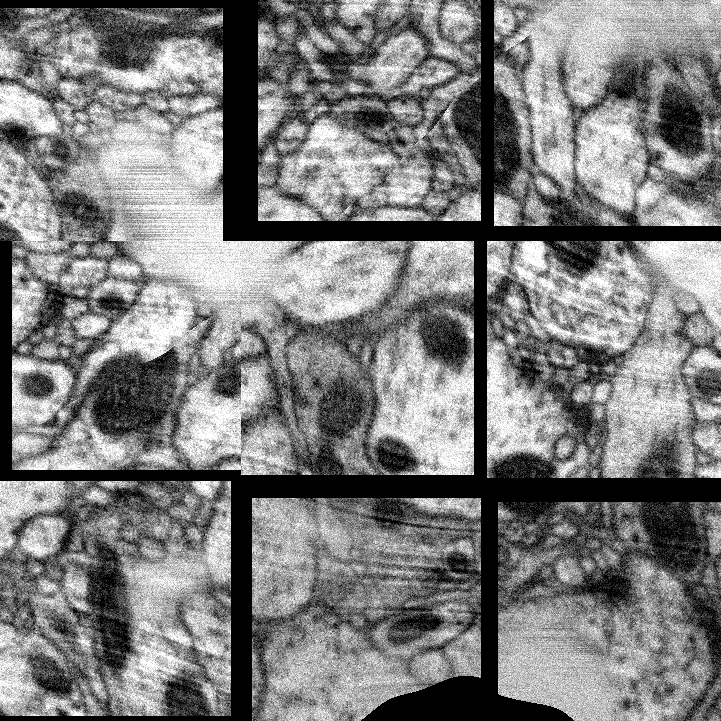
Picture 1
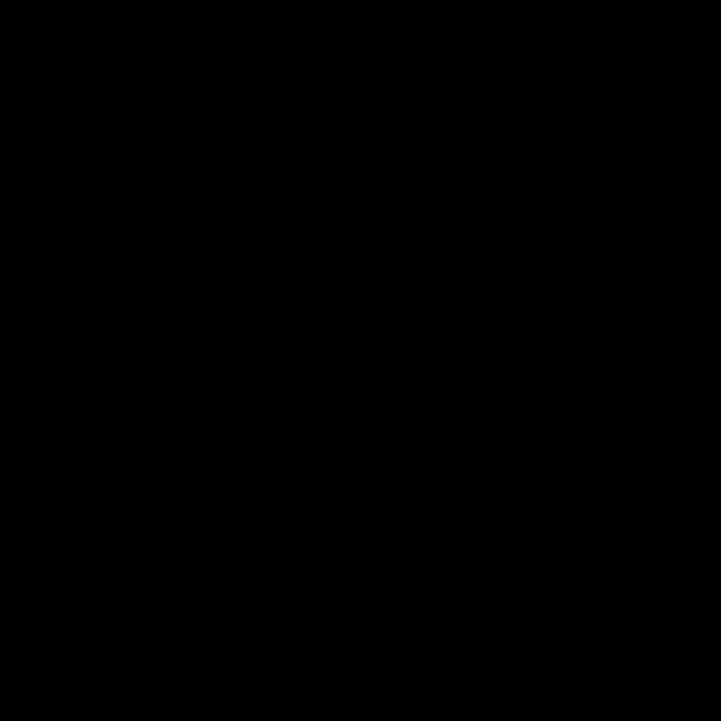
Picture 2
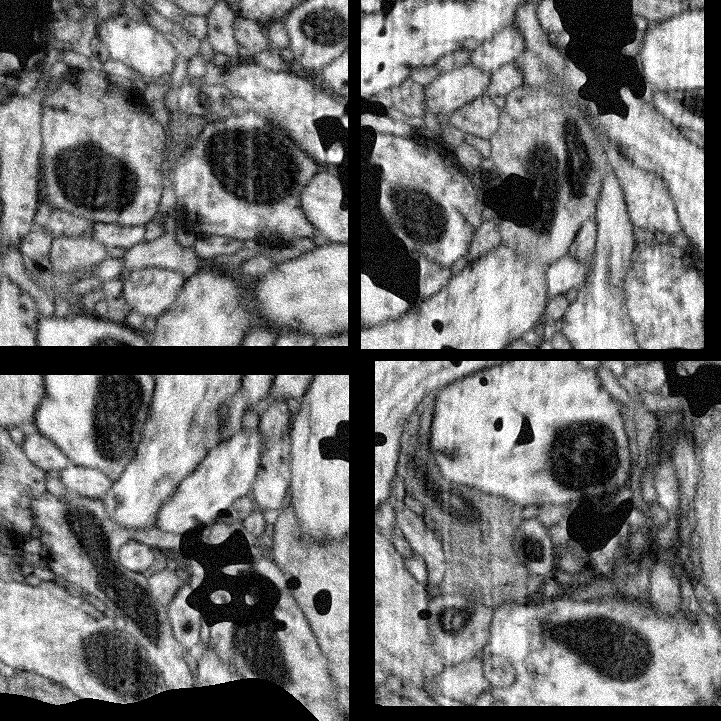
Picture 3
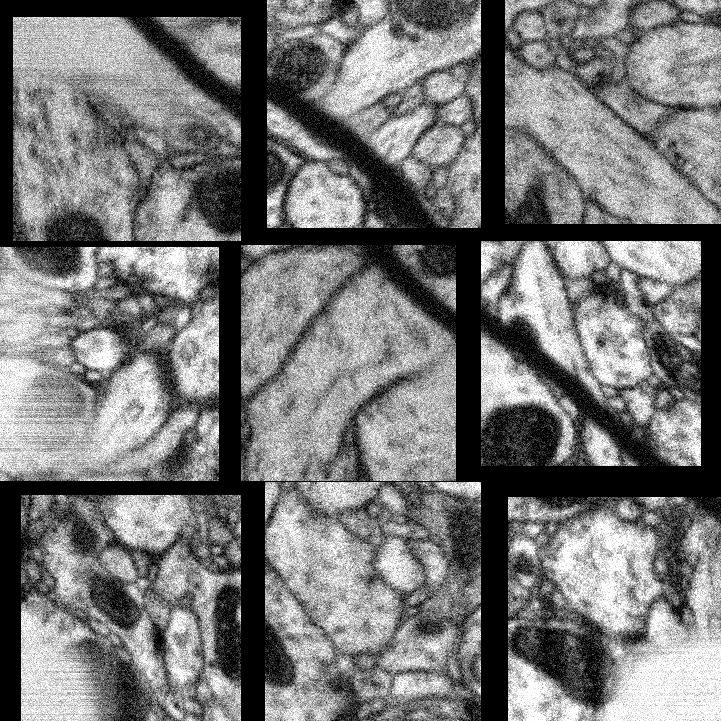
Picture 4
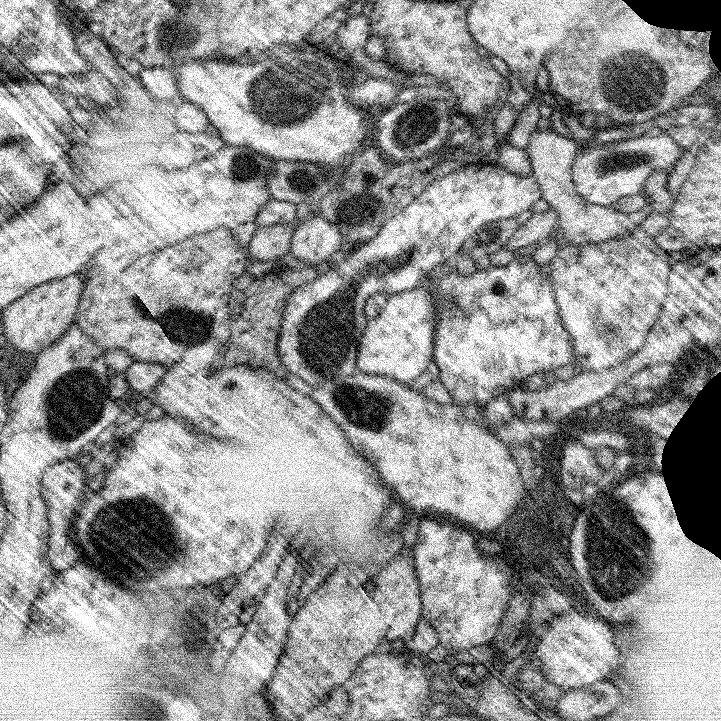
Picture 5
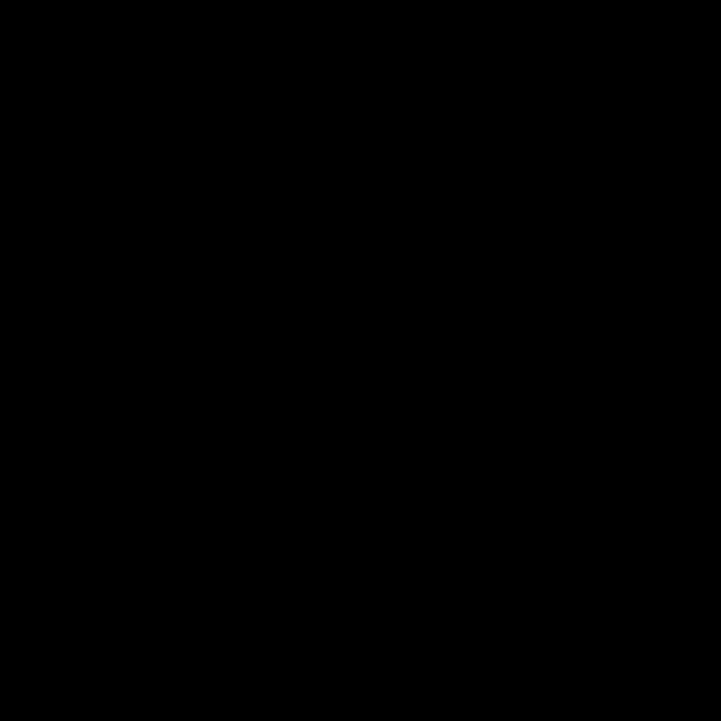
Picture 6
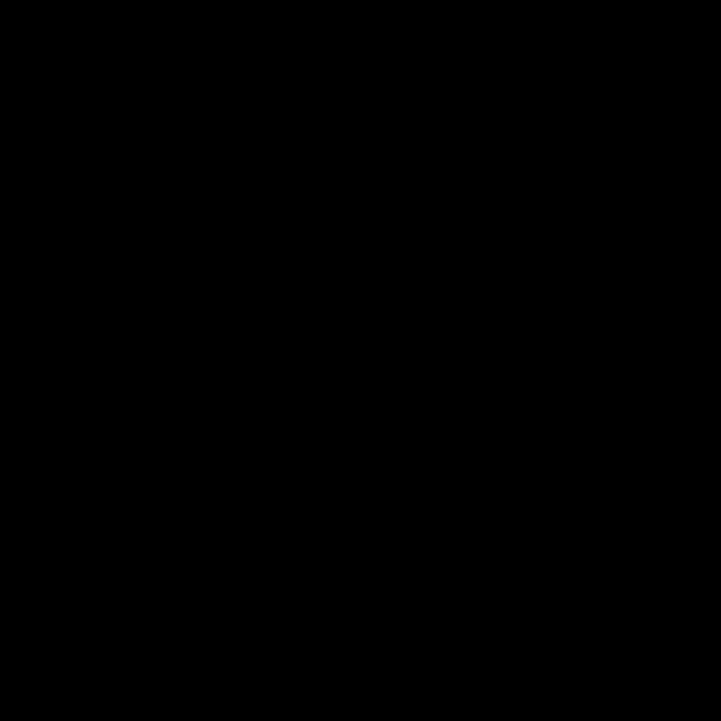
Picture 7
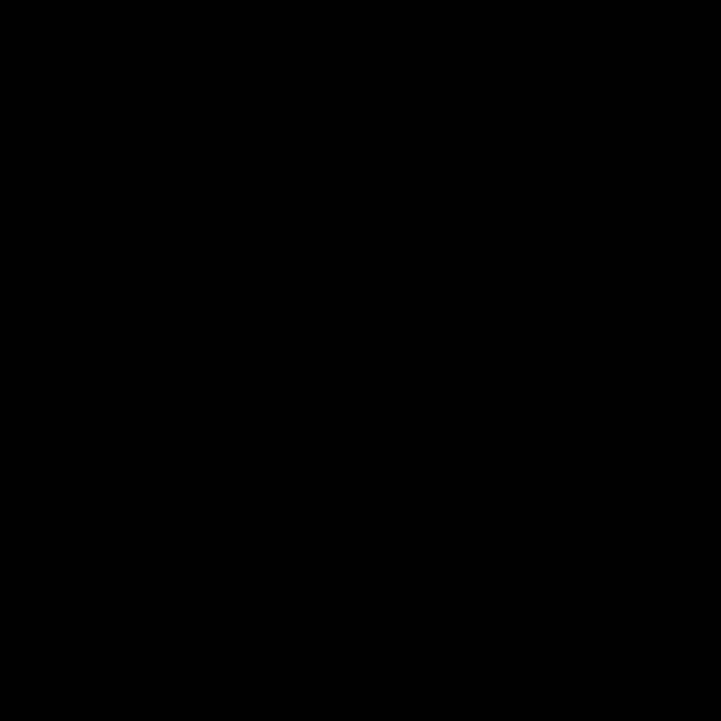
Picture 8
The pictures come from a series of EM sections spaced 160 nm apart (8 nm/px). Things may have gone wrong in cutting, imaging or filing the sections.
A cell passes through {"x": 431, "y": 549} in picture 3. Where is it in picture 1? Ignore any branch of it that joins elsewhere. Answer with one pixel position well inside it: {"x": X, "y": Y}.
{"x": 338, "y": 541}

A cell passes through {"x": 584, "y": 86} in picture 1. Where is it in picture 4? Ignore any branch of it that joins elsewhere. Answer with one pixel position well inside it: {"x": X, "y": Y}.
{"x": 681, "y": 65}

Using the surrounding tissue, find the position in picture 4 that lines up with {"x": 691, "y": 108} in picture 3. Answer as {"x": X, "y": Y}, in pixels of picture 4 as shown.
{"x": 662, "y": 128}

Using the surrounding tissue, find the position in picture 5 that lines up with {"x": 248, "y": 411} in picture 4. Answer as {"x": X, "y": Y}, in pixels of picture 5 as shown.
{"x": 405, "y": 508}

